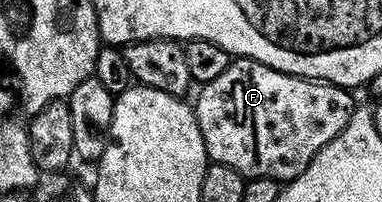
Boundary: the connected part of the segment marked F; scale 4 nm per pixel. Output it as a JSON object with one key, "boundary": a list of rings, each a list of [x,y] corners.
{"boundary":[[[236,58],[227,71],[221,73],[221,77],[217,77],[212,83],[206,84],[200,91],[203,92],[199,95],[199,103],[197,102],[197,114],[199,116],[199,124],[203,130],[203,136],[205,137],[205,145],[207,146],[210,162],[212,164],[229,165],[233,169],[237,169],[244,177],[250,177],[251,179],[266,179],[279,173],[275,171],[283,170],[284,176],[282,175],[282,178],[284,180],[290,181],[294,179],[298,172],[305,170],[343,132],[345,125],[349,125],[352,113],[357,109],[357,103],[351,100],[352,92],[348,88],[336,87],[334,83],[300,79],[298,75],[286,75],[277,69],[258,63],[256,59]]]}

